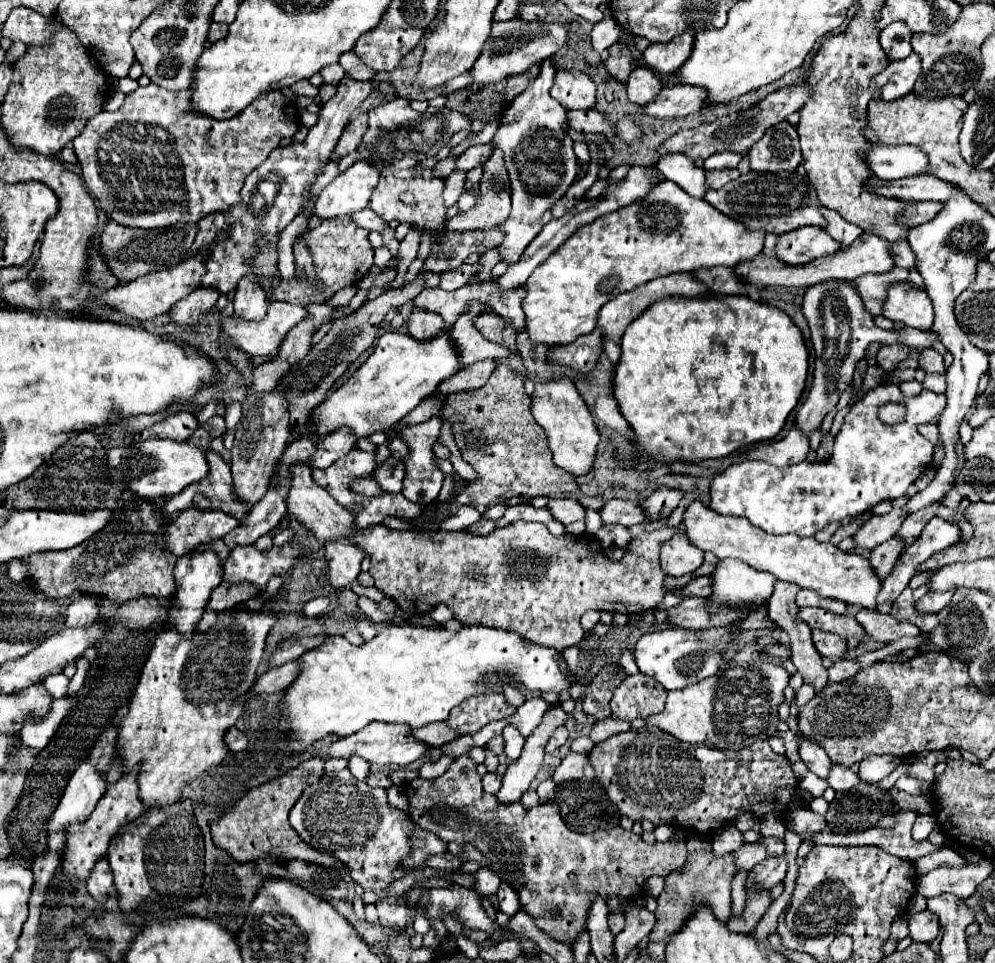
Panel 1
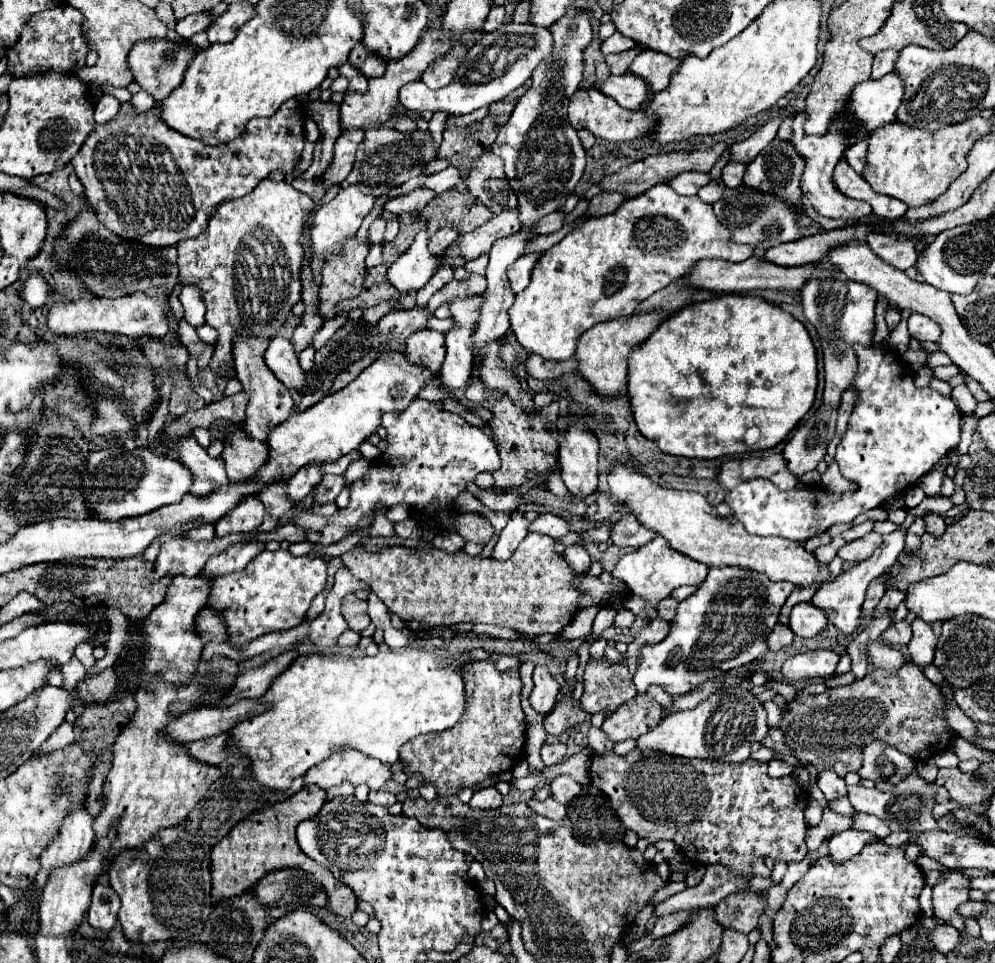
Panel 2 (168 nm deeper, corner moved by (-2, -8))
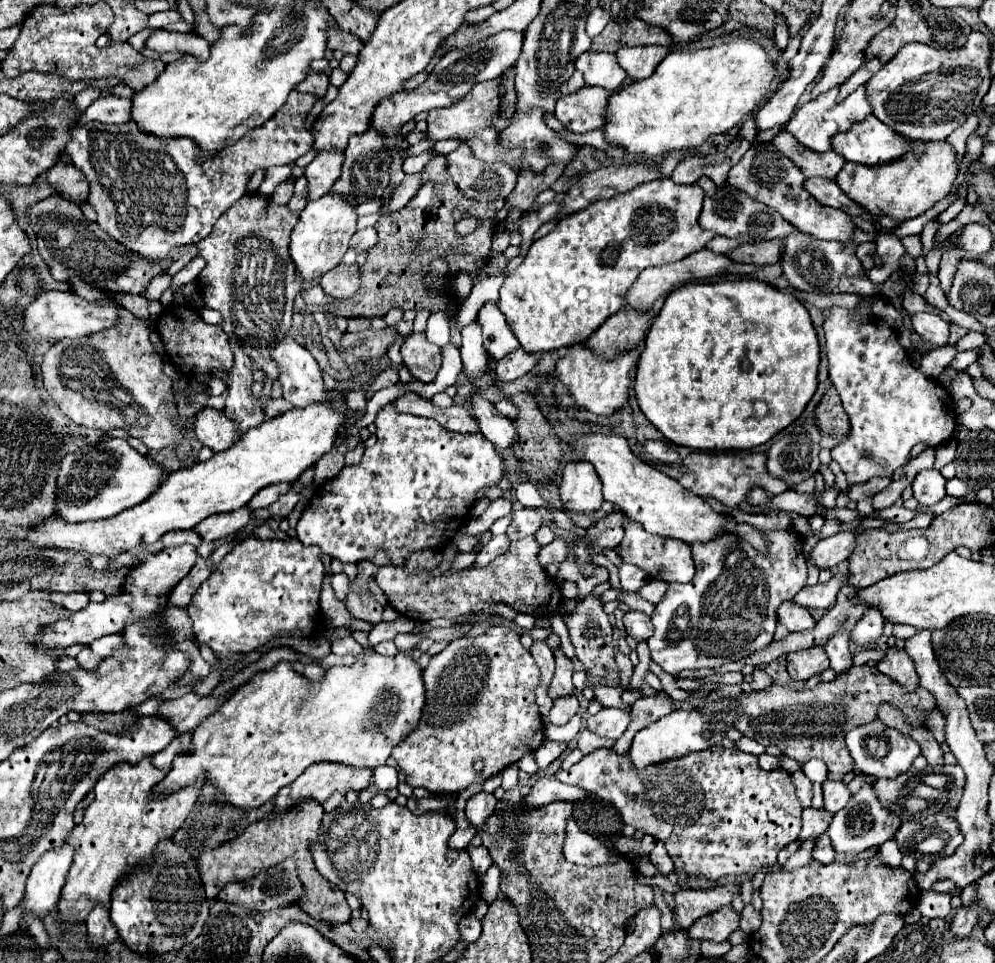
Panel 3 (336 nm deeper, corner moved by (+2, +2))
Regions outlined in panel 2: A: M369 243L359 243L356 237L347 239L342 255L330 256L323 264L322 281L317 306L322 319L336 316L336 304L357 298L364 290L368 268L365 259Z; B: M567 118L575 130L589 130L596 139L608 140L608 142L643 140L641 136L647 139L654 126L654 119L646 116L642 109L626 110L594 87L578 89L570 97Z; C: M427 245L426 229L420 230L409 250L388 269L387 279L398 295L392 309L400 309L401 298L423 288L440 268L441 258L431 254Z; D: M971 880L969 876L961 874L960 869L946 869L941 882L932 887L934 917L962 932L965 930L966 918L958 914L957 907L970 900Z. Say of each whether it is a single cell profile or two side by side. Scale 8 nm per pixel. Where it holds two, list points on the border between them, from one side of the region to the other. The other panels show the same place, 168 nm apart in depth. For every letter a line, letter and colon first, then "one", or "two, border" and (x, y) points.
A: one
B: one
C: one
D: one

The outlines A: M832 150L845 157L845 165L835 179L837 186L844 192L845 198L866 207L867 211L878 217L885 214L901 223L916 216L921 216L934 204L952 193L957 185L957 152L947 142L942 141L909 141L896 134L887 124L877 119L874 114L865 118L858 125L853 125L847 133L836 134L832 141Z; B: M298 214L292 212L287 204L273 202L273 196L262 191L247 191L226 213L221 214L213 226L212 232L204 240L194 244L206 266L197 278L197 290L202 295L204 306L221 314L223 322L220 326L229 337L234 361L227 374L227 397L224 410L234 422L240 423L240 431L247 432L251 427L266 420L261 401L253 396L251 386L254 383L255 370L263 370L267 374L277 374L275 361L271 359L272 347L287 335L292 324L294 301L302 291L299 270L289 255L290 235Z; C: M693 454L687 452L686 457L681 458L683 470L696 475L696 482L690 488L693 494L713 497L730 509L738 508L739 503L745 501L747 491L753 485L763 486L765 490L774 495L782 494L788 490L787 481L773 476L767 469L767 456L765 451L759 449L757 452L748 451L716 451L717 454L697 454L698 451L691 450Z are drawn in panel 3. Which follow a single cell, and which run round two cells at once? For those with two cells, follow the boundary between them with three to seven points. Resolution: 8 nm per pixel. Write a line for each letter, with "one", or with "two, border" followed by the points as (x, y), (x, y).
A: two, border (909, 141), (909, 147), (900, 156), (892, 160), (875, 164), (846, 162)
B: one
C: one

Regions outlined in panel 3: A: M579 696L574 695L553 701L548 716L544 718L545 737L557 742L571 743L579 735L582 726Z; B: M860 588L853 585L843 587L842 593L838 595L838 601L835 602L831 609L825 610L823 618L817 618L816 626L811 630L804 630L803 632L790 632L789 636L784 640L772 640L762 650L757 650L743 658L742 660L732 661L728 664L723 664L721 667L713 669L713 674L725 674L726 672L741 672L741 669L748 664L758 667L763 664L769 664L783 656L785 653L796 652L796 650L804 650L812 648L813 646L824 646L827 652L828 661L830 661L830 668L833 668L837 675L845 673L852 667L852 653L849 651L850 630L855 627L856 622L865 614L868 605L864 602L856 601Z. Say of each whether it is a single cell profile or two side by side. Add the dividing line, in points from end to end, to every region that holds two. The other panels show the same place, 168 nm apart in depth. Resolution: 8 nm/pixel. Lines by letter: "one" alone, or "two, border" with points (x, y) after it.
A: two, border (580, 712), (575, 713), (565, 723), (560, 725), (546, 723)
B: two, border (849, 631), (846, 628), (835, 630), (824, 645)

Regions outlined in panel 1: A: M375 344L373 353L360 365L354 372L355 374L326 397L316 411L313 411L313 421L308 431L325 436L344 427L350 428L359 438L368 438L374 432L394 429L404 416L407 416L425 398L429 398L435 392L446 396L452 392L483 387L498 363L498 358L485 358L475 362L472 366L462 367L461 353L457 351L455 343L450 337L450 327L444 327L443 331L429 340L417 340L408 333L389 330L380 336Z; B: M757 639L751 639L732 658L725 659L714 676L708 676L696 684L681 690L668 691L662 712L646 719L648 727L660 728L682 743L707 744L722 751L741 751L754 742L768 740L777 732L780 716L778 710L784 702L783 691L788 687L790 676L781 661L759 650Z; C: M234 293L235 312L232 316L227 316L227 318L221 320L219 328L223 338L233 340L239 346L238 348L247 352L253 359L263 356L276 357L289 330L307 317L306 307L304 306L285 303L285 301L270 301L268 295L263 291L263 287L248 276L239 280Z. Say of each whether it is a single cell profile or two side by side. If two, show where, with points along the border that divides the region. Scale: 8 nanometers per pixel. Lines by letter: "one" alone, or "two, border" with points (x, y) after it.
A: two, border (461, 366), (458, 371), (437, 387), (437, 391)
B: one
C: two, border (270, 301), (264, 316), (257, 320), (240, 317), (233, 313)

